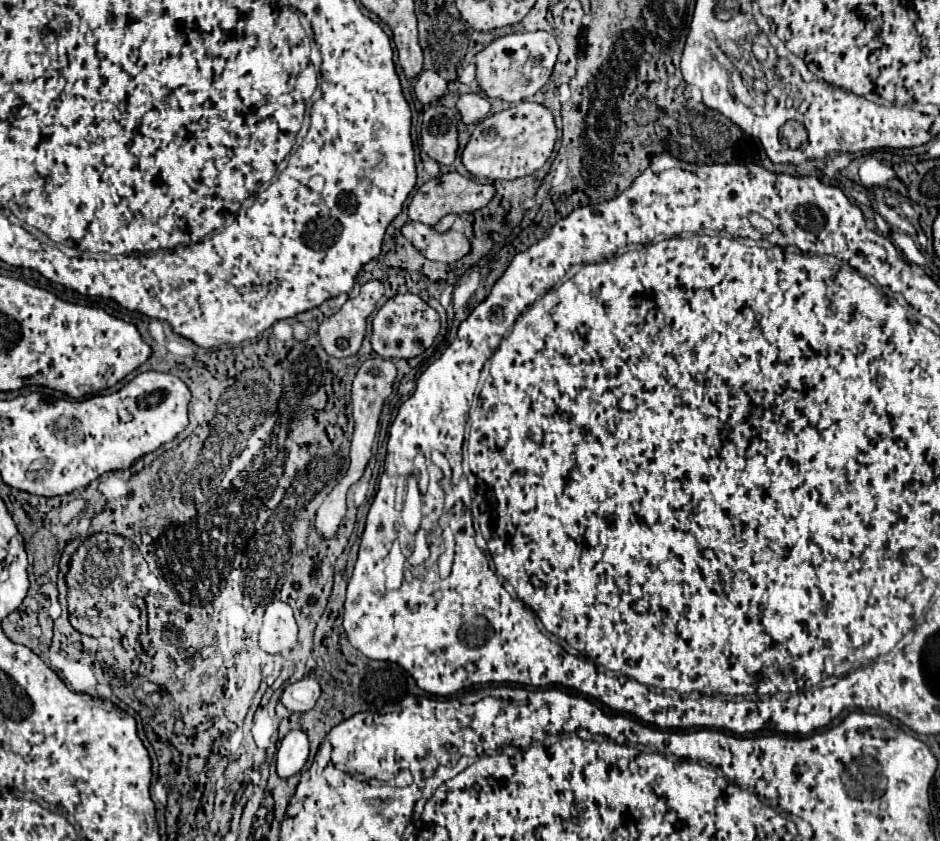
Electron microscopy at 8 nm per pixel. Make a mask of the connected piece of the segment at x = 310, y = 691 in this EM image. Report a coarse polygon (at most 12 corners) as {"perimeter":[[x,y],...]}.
{"perimeter":[[303,678],[283,690],[281,704],[291,712],[315,706],[321,688]]}

